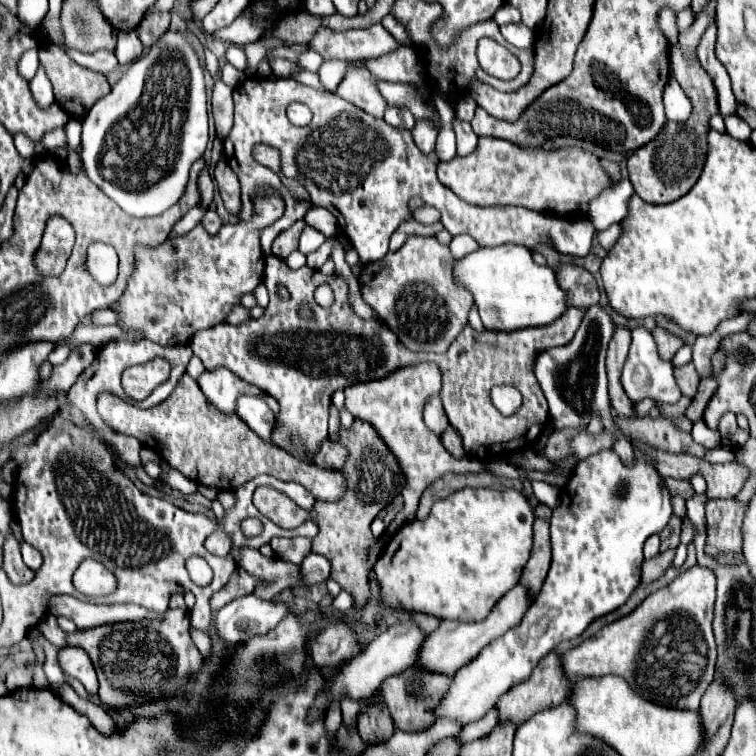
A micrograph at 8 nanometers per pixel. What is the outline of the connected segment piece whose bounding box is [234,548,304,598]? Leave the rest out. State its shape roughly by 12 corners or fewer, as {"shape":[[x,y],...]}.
{"shape":[[258,550],[234,552],[238,564],[264,578],[256,588],[262,598],[274,598],[284,588],[304,586],[298,566],[266,558]]}

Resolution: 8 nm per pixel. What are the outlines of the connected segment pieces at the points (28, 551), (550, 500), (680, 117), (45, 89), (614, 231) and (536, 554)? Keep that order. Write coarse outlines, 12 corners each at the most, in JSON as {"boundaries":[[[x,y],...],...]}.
{"boundaries":[[[20,542],[24,564],[36,572],[42,554],[26,542]],[[532,482],[532,490],[540,502],[552,510],[560,504],[560,490],[544,484]],[[670,78],[664,90],[666,116],[682,124],[692,104],[680,84]],[[42,66],[30,80],[30,90],[42,108],[54,102],[52,84]],[[620,224],[598,232],[604,250],[610,250],[622,234]],[[536,518],[532,556],[520,584],[540,592],[550,568],[550,522]]]}

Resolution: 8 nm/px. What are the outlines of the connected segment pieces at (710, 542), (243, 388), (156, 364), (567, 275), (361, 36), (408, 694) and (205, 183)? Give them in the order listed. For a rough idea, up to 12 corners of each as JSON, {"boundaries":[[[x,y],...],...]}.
{"boundaries":[[[734,498],[706,504],[704,552],[738,556],[746,506]],[[228,368],[206,370],[196,382],[222,412],[240,394],[262,394]],[[154,358],[122,374],[124,392],[140,402],[170,378],[168,360]],[[562,266],[558,284],[566,304],[588,308],[600,292],[590,272]],[[382,24],[322,28],[308,46],[324,60],[366,60],[400,48]],[[422,666],[386,678],[380,692],[394,724],[420,732],[450,688]],[[208,172],[200,176],[200,204],[207,208],[213,199],[214,184]]]}

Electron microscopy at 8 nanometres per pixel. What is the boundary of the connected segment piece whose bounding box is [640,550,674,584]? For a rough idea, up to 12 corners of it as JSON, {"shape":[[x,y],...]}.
{"shape":[[674,550],[642,564],[640,584],[652,584],[668,570]]}

